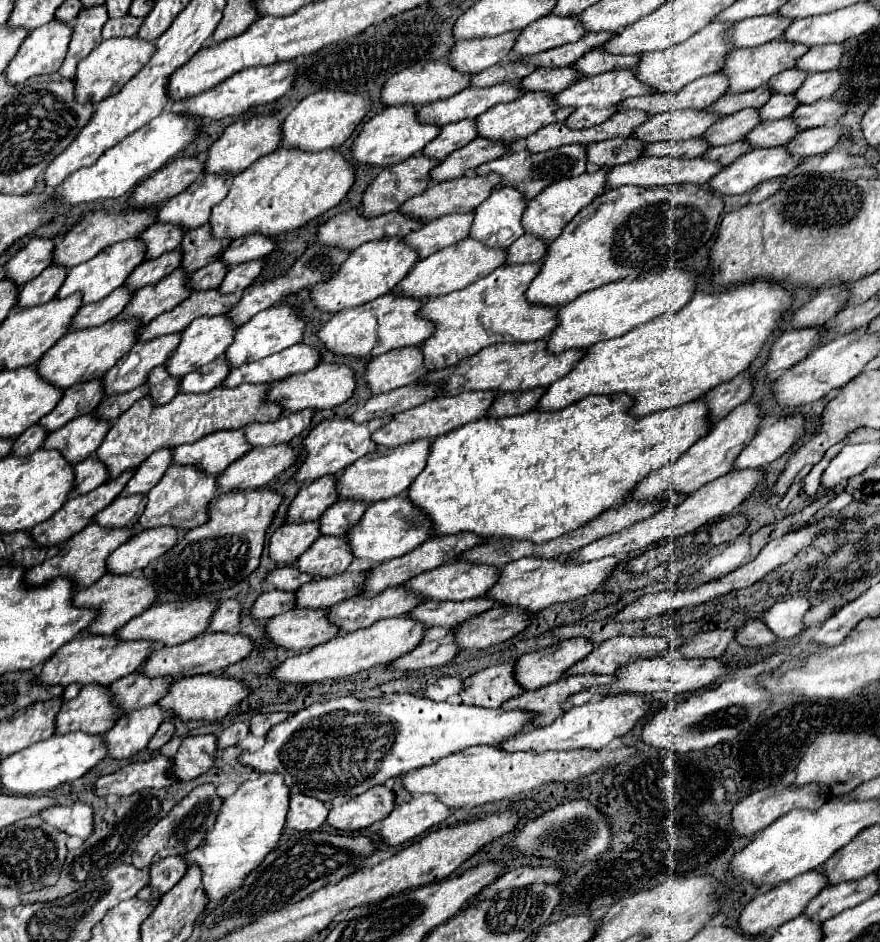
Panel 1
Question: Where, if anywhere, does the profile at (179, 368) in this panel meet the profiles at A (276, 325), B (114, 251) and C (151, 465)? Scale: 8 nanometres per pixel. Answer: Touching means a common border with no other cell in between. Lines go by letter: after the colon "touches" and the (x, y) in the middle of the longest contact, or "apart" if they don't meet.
A: touches (229, 343)
B: apart
C: apart

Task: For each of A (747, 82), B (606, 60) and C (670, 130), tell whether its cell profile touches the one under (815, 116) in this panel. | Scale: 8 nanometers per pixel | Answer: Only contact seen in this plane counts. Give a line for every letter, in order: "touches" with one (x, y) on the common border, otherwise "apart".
A: apart
B: apart
C: apart

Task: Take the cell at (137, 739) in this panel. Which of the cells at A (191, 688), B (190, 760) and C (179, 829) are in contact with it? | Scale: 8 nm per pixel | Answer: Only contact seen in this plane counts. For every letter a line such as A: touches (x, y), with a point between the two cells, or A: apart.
A: touches (164, 709)
B: apart
C: apart

